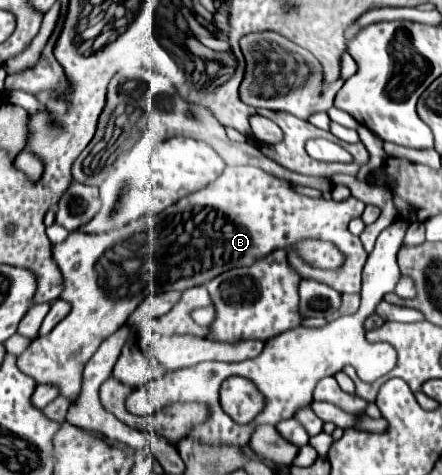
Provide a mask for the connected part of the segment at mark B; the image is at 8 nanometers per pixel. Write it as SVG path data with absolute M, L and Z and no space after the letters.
M246 165L226 167L216 181L186 195L158 215L146 215L112 233L104 233L102 237L108 239L108 243L102 255L114 253L114 259L100 261L100 233L70 233L64 243L52 249L64 275L64 291L60 297L72 303L72 311L48 335L32 339L30 347L16 361L18 369L38 385L58 387L60 395L74 403L82 391L82 371L88 359L106 337L128 321L132 311L148 295L204 285L224 271L254 265L268 253L290 247L302 237L330 239L346 257L340 271L316 271L304 267L296 255L290 255L288 263L302 279L320 281L338 293L360 293L366 251L360 237L348 231L348 223L352 217L362 215L362 211L364 203L356 197L348 197L340 203L310 199L296 193L286 179Z

